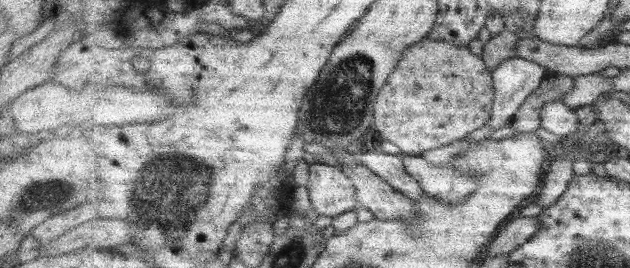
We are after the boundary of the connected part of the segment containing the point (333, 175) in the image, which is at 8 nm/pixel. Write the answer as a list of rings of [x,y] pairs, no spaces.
[[[309,161],[307,191],[317,215],[335,218],[359,207],[353,181],[338,166]]]

